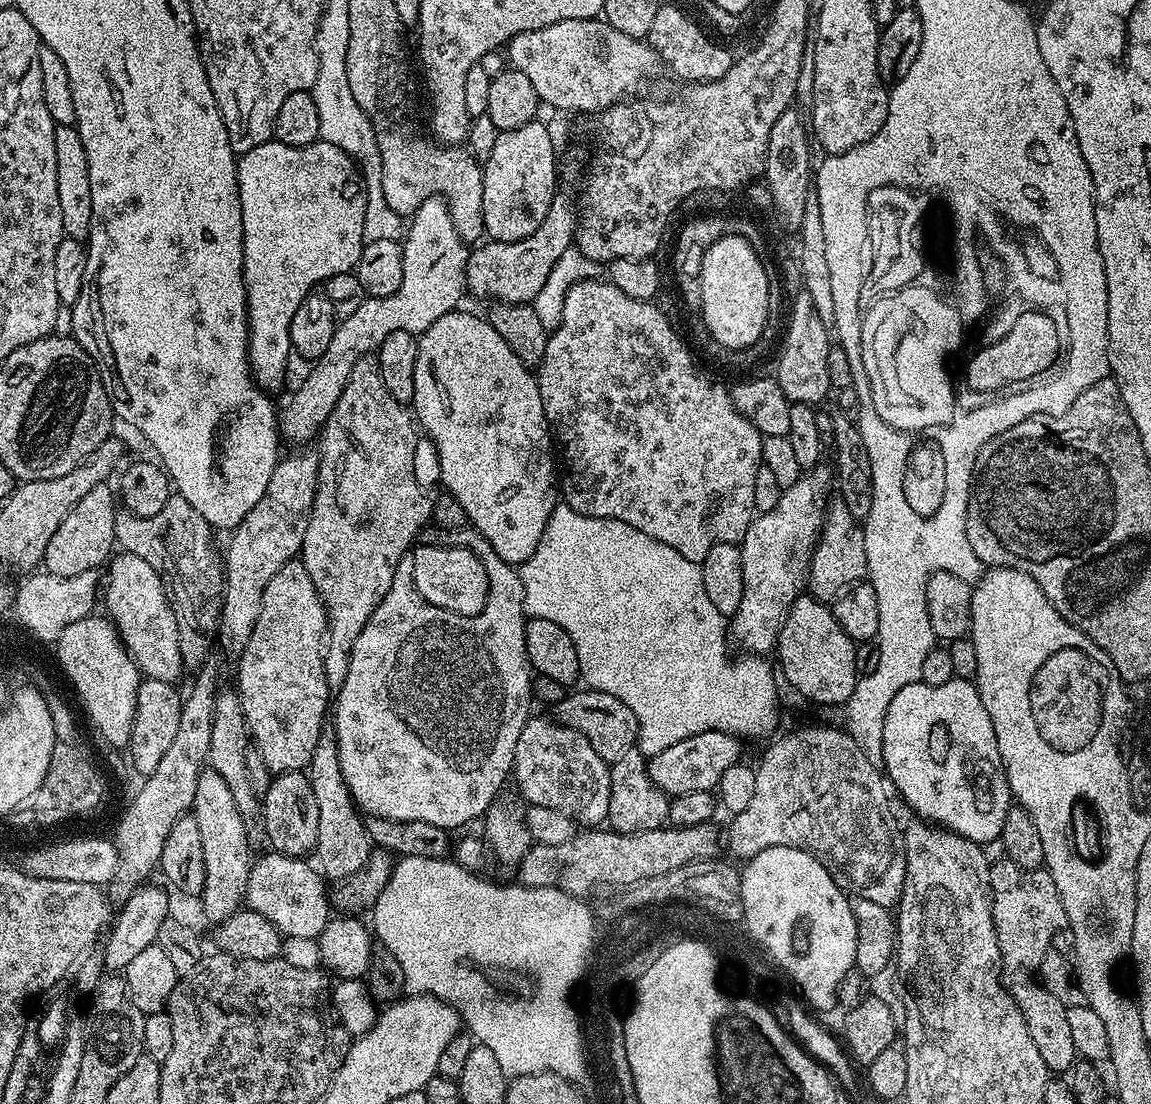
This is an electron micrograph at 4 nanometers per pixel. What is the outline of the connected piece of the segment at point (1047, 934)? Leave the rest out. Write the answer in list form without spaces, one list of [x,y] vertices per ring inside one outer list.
[[[1000,858],[988,869],[988,891],[992,898],[992,921],[998,938],[1002,983],[1018,1010],[1022,1010],[1026,1030],[1030,1030],[1030,1039],[1038,1054],[1042,1054],[1042,1062],[1046,1062],[1049,1073],[1067,1073],[1078,1060],[1066,1019],[1068,1005],[1054,998],[1038,979],[1042,958],[1049,952],[1050,938],[1064,930],[1068,922],[1058,886],[1054,886],[1054,878],[1050,878],[1045,867],[1027,872],[1014,861]]]

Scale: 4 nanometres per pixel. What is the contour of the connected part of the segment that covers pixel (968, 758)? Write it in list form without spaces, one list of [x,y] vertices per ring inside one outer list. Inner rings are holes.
[[[954,678],[943,686],[926,686],[919,682],[902,686],[902,690],[894,694],[894,702],[890,702],[882,738],[883,771],[891,787],[896,787],[901,798],[920,815],[917,817],[927,818],[933,825],[947,828],[981,846],[988,846],[991,840],[999,841],[1006,814],[1014,807],[1014,801],[998,754],[994,722],[990,722],[990,714],[986,714],[986,706],[982,706],[982,698],[972,680]]]

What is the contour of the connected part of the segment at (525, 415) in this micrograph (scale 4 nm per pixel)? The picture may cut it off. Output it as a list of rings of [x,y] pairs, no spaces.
[[[464,311],[447,312],[434,326],[419,333],[411,407],[423,435],[425,432],[436,447],[440,480],[448,487],[445,488],[447,495],[458,498],[462,510],[466,510],[469,525],[488,540],[499,558],[519,566],[538,550],[542,530],[546,530],[546,522],[558,503],[554,437],[542,410],[537,377],[520,361],[518,354],[502,342],[502,334],[498,334],[483,315],[471,316]]]

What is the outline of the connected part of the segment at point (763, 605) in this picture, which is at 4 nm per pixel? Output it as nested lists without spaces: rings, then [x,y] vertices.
[[[817,466],[807,474],[801,475],[798,482],[794,482],[789,488],[781,491],[780,497],[778,498],[777,505],[768,512],[761,512],[753,519],[752,523],[748,525],[744,539],[740,541],[738,547],[741,552],[741,564],[742,564],[742,602],[738,605],[738,610],[730,620],[730,636],[733,641],[737,640],[738,643],[744,647],[743,651],[748,654],[768,654],[773,651],[776,647],[776,639],[778,634],[782,630],[784,625],[784,619],[786,614],[790,610],[790,606],[794,606],[794,602],[799,596],[805,591],[808,583],[808,574],[812,567],[812,552],[816,549],[816,542],[820,538],[820,530],[824,527],[826,519],[826,501],[829,499],[828,496],[828,476],[830,480],[830,472],[824,469],[824,466]]]

